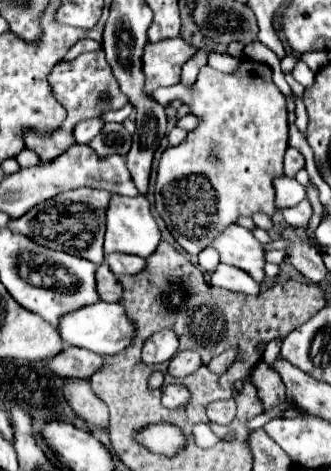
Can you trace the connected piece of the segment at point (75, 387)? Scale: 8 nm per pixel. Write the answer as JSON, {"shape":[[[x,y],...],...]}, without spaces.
{"shape":[[[65,379],[65,395],[73,411],[87,423],[95,423],[103,429],[109,427],[109,411],[105,403],[93,393],[87,379]]]}

